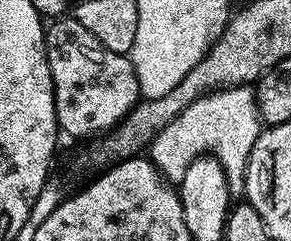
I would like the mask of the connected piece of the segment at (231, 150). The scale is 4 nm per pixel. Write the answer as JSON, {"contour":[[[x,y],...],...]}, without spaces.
{"contour":[[[252,85],[229,86],[213,90],[193,101],[175,118],[164,126],[148,145],[147,154],[150,162],[160,171],[163,178],[171,184],[179,184],[185,171],[194,161],[202,156],[214,157],[224,170],[225,179],[232,195],[237,196],[245,186],[245,174],[249,172],[249,158],[254,150],[255,140],[261,134],[263,123],[258,112],[256,89]]]}

